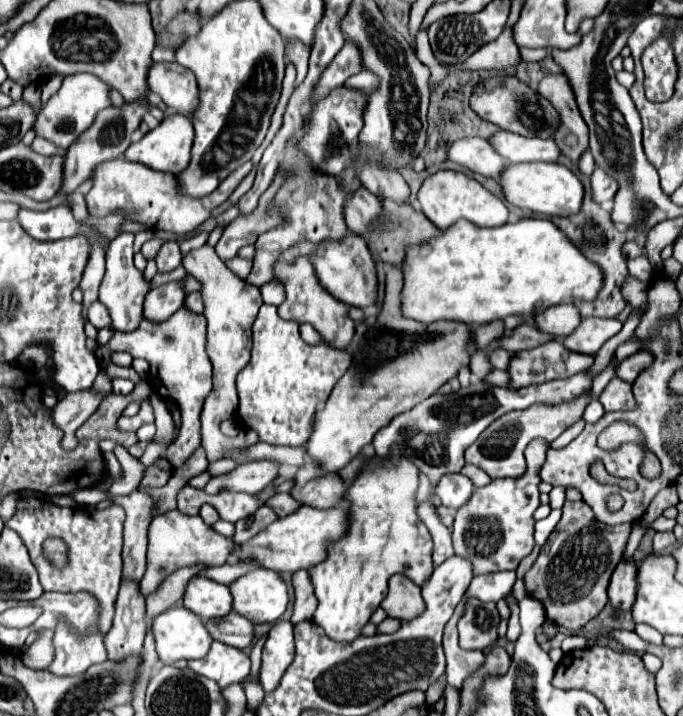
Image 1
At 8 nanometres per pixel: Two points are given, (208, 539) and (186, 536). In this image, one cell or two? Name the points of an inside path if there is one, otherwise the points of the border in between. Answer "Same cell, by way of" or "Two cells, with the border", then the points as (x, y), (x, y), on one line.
Same cell, by way of (200, 542)

